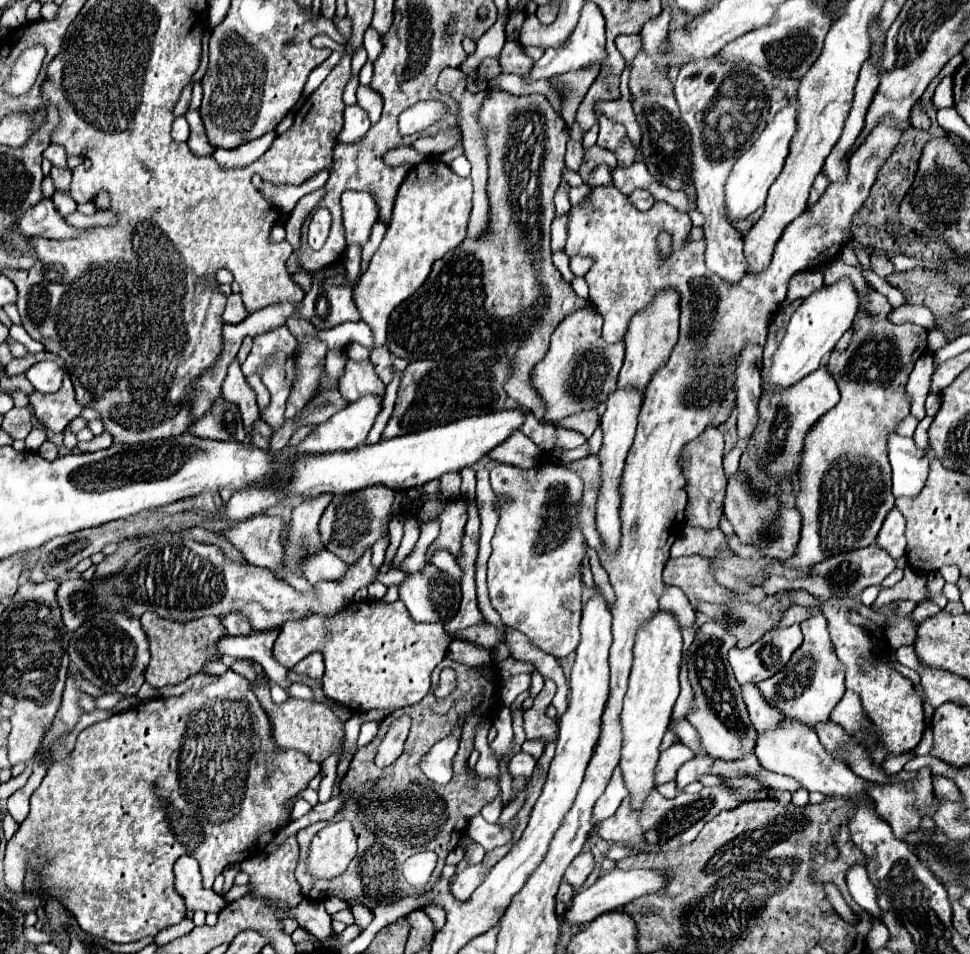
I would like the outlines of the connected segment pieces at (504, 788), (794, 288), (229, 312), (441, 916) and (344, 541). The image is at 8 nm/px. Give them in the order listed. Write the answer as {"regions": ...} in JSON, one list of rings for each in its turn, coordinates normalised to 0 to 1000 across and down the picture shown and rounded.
{"regions":[[[[528,787],[525,794],[522,794],[519,798],[514,800],[514,806],[515,806],[514,824],[516,828],[516,834],[519,838],[519,846],[521,846],[525,842],[525,835],[527,833],[528,819],[524,808],[524,803],[525,799],[527,798],[530,791],[531,787]]],[[[826,284],[824,288],[818,288],[818,292],[813,295],[813,305],[811,305],[811,311],[807,316],[807,322],[809,322],[809,318],[818,318],[824,311],[830,313],[838,305],[844,305],[846,301],[848,301],[848,288],[846,286]]],[[[242,307],[237,308],[236,311],[234,311],[232,328],[230,328],[230,336],[242,341],[242,339],[248,339],[255,330],[257,330],[257,326],[251,324],[248,309],[242,309]]],[[[442,949],[442,951],[436,951],[436,955],[442,959],[442,963],[446,965],[448,970],[448,978],[455,976],[455,972],[459,970],[459,955],[455,951],[448,951],[448,949]]],[[[393,508],[358,519],[345,519],[329,544],[329,561],[335,575],[343,578],[343,582],[349,582],[349,586],[356,590],[366,590],[378,573],[385,573],[385,569],[395,563],[405,521],[407,515],[401,515]]]]}

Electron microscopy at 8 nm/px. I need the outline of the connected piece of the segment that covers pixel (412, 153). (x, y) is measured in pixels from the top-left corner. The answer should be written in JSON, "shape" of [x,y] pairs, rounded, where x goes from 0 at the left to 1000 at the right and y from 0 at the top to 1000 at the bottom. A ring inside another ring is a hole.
{"shape":[[[414,153],[401,158],[396,164],[396,168],[398,172],[403,175],[411,174],[416,170],[422,170],[425,174],[428,174],[436,169],[439,169],[440,165],[431,160],[424,154]]]}

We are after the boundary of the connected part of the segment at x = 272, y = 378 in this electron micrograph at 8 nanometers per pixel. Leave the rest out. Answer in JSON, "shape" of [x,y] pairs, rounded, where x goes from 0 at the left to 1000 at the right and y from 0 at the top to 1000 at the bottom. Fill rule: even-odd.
{"shape":[[[288,343],[288,345],[275,347],[271,351],[265,351],[261,355],[261,366],[259,366],[257,374],[248,382],[248,388],[253,394],[263,392],[269,387],[267,395],[279,412],[279,425],[273,431],[269,431],[269,439],[275,441],[281,450],[288,450],[294,441],[292,433],[294,433],[296,416],[300,412],[300,404],[304,399],[304,389],[306,389],[306,378],[304,378],[306,368],[308,368],[308,360],[306,360],[304,351],[300,351],[300,347],[296,343]],[[277,376],[281,376],[281,378],[277,378]]]}

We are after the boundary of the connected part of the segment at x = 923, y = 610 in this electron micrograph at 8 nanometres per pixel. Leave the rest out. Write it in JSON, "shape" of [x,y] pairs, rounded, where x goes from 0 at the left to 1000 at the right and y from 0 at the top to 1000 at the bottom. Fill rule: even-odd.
{"shape":[[[955,630],[948,633],[941,642],[941,648],[949,654],[956,647],[965,645],[970,638],[962,631]]]}

